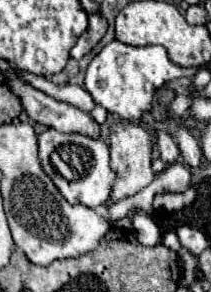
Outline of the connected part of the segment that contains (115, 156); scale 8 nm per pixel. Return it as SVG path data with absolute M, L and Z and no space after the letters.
M121 121L121 123L111 127L111 143L109 143L111 169L117 173L117 177L111 185L109 199L103 203L105 207L139 193L141 189L145 189L153 181L155 175L153 175L153 169L151 169L151 143L153 143L153 135L149 135L139 123Z

